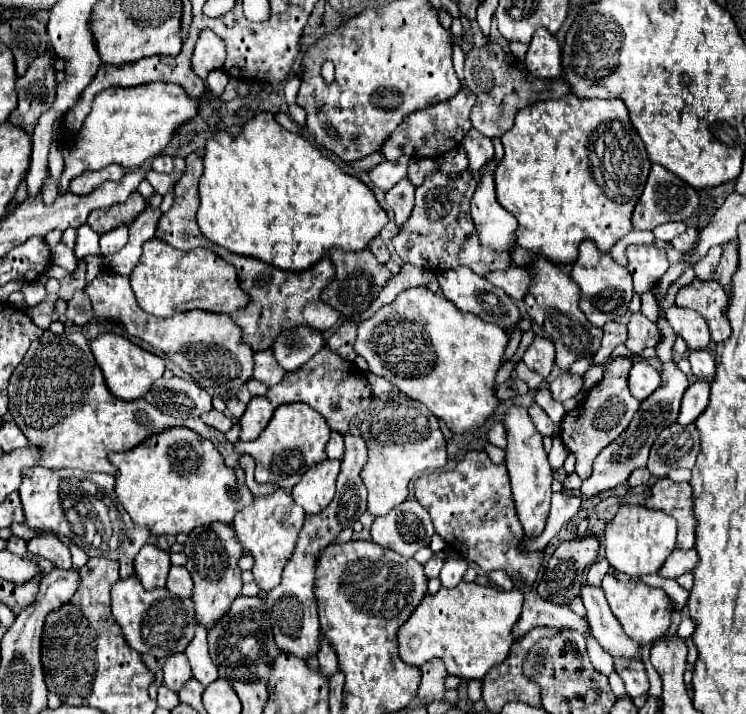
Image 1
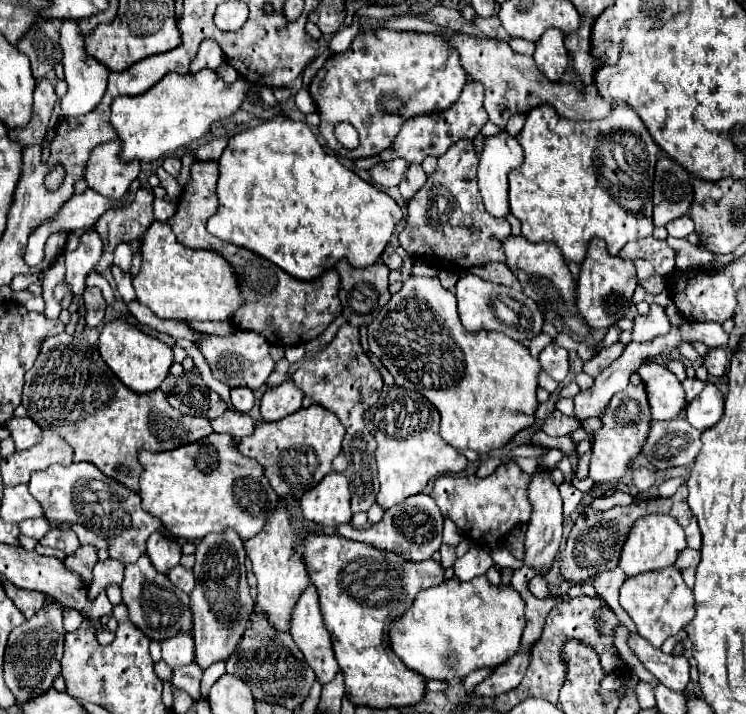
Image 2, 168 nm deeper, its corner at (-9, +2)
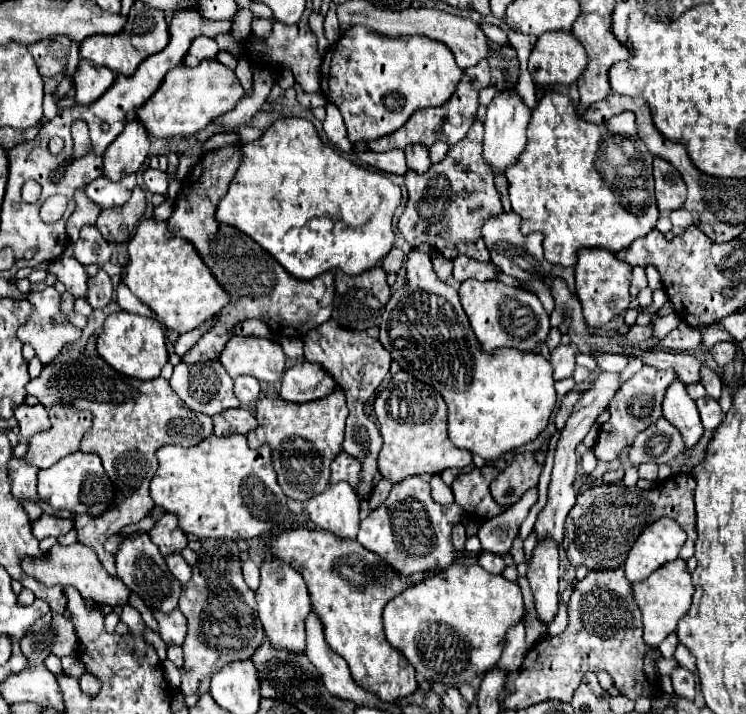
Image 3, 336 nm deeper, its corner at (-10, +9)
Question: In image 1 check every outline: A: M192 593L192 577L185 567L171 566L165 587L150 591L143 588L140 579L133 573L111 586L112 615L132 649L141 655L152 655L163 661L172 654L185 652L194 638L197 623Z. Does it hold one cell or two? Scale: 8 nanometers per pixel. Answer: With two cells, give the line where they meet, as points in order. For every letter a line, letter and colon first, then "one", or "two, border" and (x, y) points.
A: two, border (165, 586), (175, 595), (190, 598)

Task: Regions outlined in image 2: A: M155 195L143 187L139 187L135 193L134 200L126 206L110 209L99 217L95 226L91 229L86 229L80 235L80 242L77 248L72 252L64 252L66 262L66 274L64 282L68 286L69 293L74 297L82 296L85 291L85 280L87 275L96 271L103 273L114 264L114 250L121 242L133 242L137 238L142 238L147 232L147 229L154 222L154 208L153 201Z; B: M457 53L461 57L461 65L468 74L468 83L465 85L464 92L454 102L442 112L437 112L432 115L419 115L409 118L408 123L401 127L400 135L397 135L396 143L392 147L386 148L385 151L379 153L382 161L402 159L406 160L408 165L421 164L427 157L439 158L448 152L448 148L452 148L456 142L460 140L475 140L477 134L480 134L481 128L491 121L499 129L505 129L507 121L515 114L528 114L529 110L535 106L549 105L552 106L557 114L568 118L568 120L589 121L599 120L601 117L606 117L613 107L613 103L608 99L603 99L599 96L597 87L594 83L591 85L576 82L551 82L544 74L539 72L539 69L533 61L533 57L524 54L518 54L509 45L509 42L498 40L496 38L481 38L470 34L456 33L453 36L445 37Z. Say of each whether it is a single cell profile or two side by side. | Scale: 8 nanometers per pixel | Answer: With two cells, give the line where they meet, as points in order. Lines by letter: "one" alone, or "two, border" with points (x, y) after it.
A: two, border (94, 227), (93, 229), (100, 237), (102, 244), (102, 252), (93, 268), (94, 270)
B: two, border (469, 78), (483, 86), (483, 107), (489, 120)

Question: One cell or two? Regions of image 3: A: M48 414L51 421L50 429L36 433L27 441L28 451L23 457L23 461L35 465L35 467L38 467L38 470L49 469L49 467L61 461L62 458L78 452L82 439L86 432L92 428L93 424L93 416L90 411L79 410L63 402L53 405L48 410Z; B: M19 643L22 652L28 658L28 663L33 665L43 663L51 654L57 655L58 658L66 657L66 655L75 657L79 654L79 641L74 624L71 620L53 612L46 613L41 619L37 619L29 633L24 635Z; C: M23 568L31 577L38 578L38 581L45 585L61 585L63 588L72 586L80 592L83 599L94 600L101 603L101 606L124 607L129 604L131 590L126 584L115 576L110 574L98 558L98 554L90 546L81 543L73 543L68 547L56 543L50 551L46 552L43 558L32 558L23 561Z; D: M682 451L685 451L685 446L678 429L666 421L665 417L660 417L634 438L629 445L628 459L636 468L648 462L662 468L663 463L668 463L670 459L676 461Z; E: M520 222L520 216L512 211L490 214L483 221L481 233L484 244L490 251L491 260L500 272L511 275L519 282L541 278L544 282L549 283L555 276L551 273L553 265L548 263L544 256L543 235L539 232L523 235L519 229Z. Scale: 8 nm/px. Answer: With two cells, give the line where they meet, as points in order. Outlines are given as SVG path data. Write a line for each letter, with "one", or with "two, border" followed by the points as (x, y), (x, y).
A: one
B: one
C: one
D: one
E: one

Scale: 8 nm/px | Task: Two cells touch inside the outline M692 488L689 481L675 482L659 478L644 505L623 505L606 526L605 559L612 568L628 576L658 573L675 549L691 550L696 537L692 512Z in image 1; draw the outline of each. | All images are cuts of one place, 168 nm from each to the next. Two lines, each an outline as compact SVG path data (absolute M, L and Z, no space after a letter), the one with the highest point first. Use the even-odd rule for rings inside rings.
M659 478L650 490L645 508L662 510L677 523L676 549L691 550L696 537L696 522L692 512L692 488L689 481L675 482Z
M643 505L621 506L619 512L607 524L605 531L606 561L618 572L624 572L630 577L658 573L670 553L676 549L676 520L662 510L652 510Z

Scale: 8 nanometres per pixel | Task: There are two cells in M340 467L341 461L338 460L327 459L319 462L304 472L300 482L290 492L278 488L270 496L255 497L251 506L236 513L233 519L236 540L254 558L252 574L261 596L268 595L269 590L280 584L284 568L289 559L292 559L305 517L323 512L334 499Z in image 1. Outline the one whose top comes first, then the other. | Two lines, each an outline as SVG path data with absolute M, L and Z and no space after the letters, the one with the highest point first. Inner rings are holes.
M338 460L319 462L306 470L300 482L292 487L292 498L301 506L306 516L323 512L332 502L340 467L341 461Z
M278 488L270 496L255 497L251 506L236 513L233 519L236 540L245 551L248 551L249 556L254 558L252 574L260 588L261 596L268 595L269 590L280 584L284 568L288 565L289 559L292 559L305 517L301 506L298 506L291 493L283 488Z

